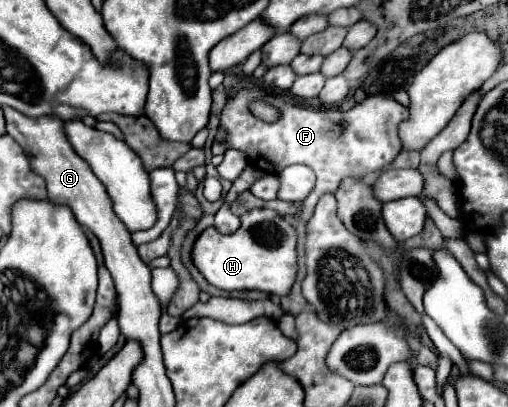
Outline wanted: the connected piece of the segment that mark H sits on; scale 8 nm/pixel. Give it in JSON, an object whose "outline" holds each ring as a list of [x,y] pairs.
{"outline":[[[252,209],[244,213],[242,225],[232,235],[222,235],[216,227],[204,229],[194,247],[192,263],[204,279],[224,291],[258,289],[266,293],[286,295],[296,275],[296,231],[276,211]]]}

